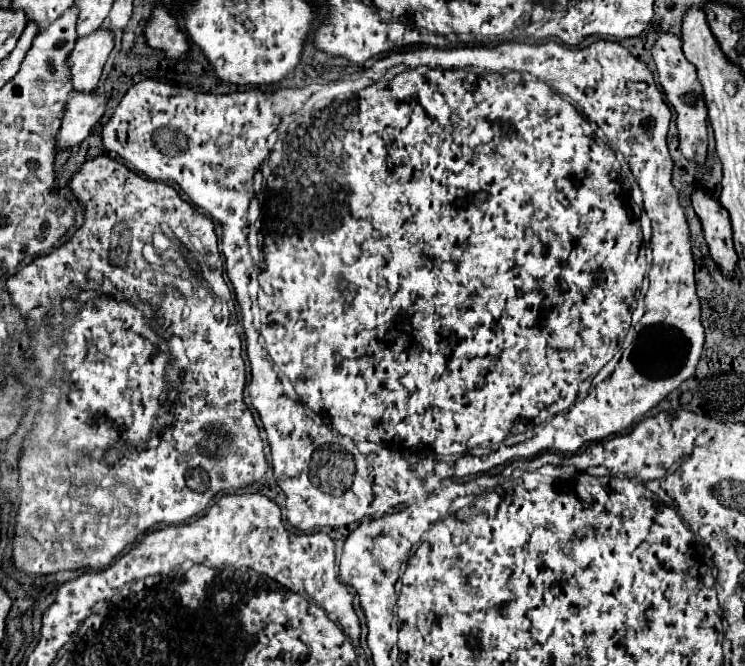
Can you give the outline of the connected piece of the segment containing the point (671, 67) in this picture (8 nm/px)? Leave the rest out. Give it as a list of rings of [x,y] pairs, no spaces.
[[[662,33],[654,47],[652,47],[652,59],[656,63],[658,81],[666,93],[668,103],[678,113],[676,123],[680,131],[680,151],[688,159],[696,159],[698,163],[706,161],[706,145],[708,145],[708,109],[704,103],[704,91],[698,83],[698,75],[694,65],[684,57],[682,53],[682,41],[674,33]]]

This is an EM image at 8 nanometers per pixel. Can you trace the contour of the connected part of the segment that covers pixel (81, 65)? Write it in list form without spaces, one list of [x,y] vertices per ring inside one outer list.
[[[96,29],[94,33],[80,37],[70,55],[70,71],[74,91],[94,91],[102,67],[114,47],[114,33],[108,29]]]

